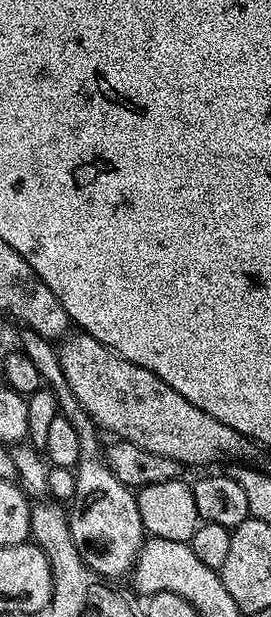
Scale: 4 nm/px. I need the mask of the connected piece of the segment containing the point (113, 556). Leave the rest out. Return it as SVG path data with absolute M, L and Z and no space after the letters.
M23 326L18 337L21 352L34 363L41 382L57 399L59 414L68 419L78 436L79 461L74 470L75 495L70 503L68 526L71 537L78 547L88 568L106 579L120 579L131 570L146 540L144 524L138 512L136 493L113 473L104 458L104 447L100 445L101 432L96 421L78 403L66 377L62 372L59 352L42 335L32 328Z

